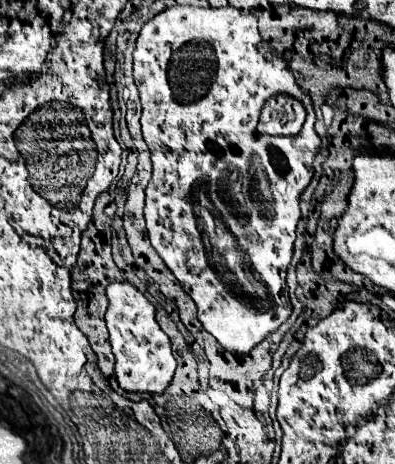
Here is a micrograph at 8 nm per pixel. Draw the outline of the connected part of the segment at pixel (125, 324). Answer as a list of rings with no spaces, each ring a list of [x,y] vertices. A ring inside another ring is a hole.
[[[113,282],[107,288],[109,310],[105,314],[111,334],[111,346],[115,354],[115,376],[127,392],[163,394],[175,374],[175,356],[171,352],[169,336],[159,328],[155,320],[153,304],[129,282]]]

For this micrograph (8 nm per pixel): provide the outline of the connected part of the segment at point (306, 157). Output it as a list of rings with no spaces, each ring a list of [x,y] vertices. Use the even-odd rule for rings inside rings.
[[[171,6],[171,8],[165,8],[163,12],[159,12],[157,16],[153,16],[143,28],[141,28],[141,32],[139,32],[139,38],[137,38],[137,42],[135,42],[135,52],[133,52],[133,76],[135,76],[135,84],[137,84],[137,88],[139,88],[139,96],[141,96],[141,104],[143,104],[143,114],[141,114],[141,126],[143,126],[143,140],[147,142],[147,148],[149,148],[149,152],[151,152],[151,162],[153,162],[153,176],[151,176],[151,180],[149,180],[149,184],[147,184],[147,190],[145,190],[145,194],[147,194],[147,198],[145,198],[145,222],[147,222],[147,232],[149,232],[149,240],[151,240],[151,244],[153,244],[153,248],[157,250],[157,254],[163,258],[163,262],[167,264],[167,268],[173,272],[173,276],[181,282],[181,286],[185,288],[185,292],[193,298],[193,302],[197,304],[197,308],[199,308],[199,320],[201,320],[201,324],[203,324],[203,328],[209,332],[209,334],[213,334],[215,338],[217,338],[217,342],[225,348],[225,350],[231,350],[231,352],[239,352],[239,354],[247,354],[247,352],[251,352],[261,340],[265,340],[271,332],[275,332],[287,318],[289,318],[289,314],[291,314],[291,302],[289,302],[289,292],[287,292],[287,282],[285,282],[285,276],[287,276],[287,266],[289,266],[289,262],[291,262],[291,256],[293,256],[293,242],[295,242],[295,228],[297,228],[297,222],[299,222],[299,218],[301,218],[301,210],[299,210],[299,196],[301,196],[301,192],[309,186],[309,182],[311,182],[311,178],[313,178],[313,160],[315,160],[315,156],[317,156],[317,152],[319,152],[319,148],[321,148],[321,138],[317,136],[317,132],[315,132],[315,110],[313,110],[313,102],[311,102],[311,96],[309,94],[305,94],[301,88],[299,88],[299,84],[295,82],[295,76],[293,76],[293,72],[289,70],[289,66],[287,66],[287,60],[283,58],[283,56],[279,56],[273,48],[269,48],[267,46],[267,42],[261,38],[261,34],[259,34],[259,28],[257,28],[257,18],[253,16],[253,14],[243,14],[243,12],[239,12],[237,8],[231,8],[231,6],[227,6],[227,8],[193,8],[193,6]],[[273,92],[289,92],[291,96],[297,96],[297,100],[305,100],[305,110],[309,112],[309,120],[305,122],[305,128],[301,130],[301,134],[297,136],[297,138],[293,138],[293,140],[289,140],[289,138],[285,138],[285,136],[265,136],[265,134],[259,134],[257,132],[257,112],[261,112],[261,104],[265,104],[265,100],[273,94]],[[217,216],[223,216],[223,230],[221,230],[221,224],[219,226],[215,226],[209,218],[217,218]],[[223,276],[225,278],[233,278],[235,276],[235,280],[229,280],[229,282],[233,282],[235,286],[225,286],[223,284]]]

